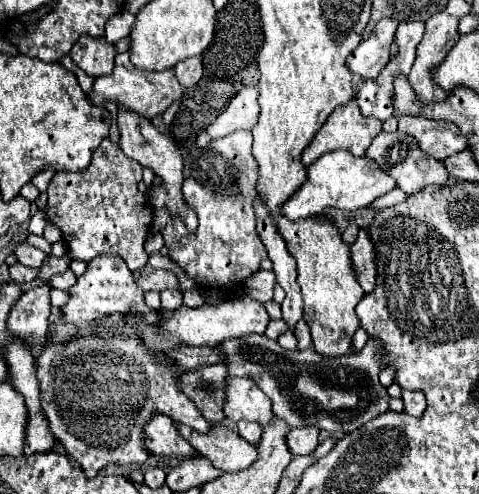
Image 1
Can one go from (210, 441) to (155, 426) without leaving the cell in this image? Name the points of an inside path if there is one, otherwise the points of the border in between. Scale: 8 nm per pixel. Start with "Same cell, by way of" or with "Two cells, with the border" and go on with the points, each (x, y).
Two cells, with the border (174, 423), (177, 432), (180, 432), (180, 435), (185, 437), (189, 444), (192, 444), (196, 453)

